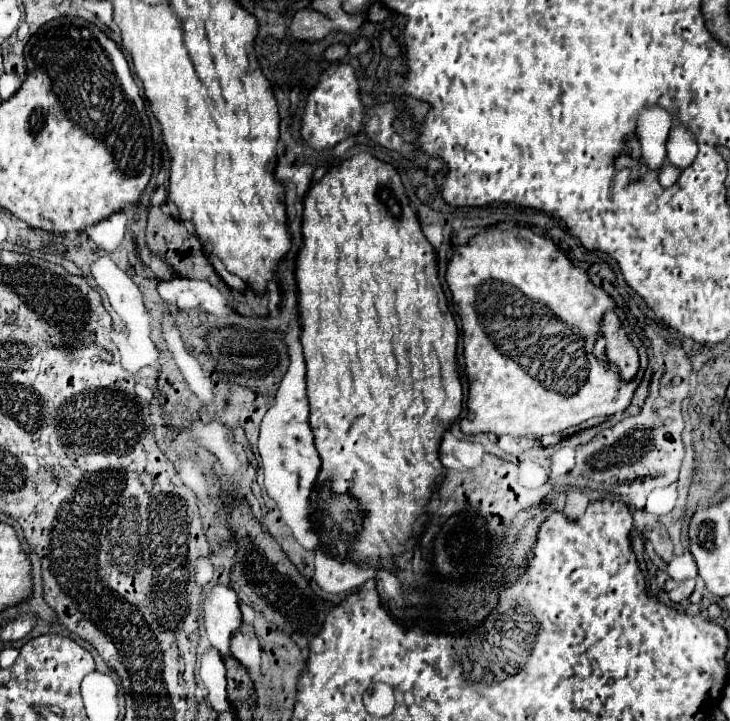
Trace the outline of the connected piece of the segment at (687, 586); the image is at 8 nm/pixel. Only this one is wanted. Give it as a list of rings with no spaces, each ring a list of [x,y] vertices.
[[[667,579],[665,581],[665,591],[667,591],[669,599],[675,603],[681,603],[683,599],[687,599],[693,593],[693,587],[695,587],[695,579],[685,579],[685,581]]]

